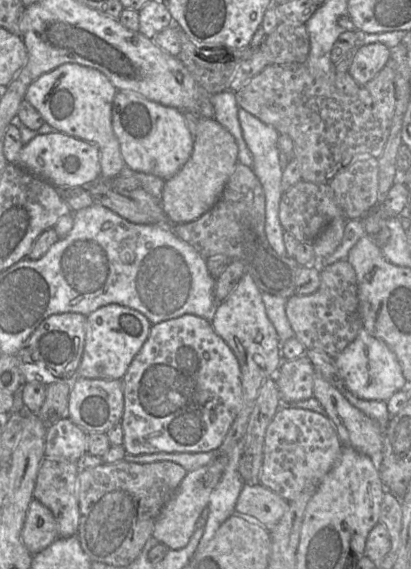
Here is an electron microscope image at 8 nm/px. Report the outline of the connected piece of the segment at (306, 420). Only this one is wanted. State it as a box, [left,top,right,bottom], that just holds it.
[258,405,342,502]

